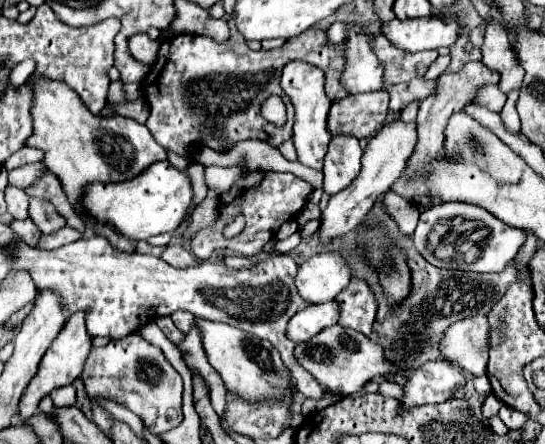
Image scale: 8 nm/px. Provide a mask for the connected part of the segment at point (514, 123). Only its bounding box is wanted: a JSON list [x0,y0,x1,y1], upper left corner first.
[501,91,521,133]

